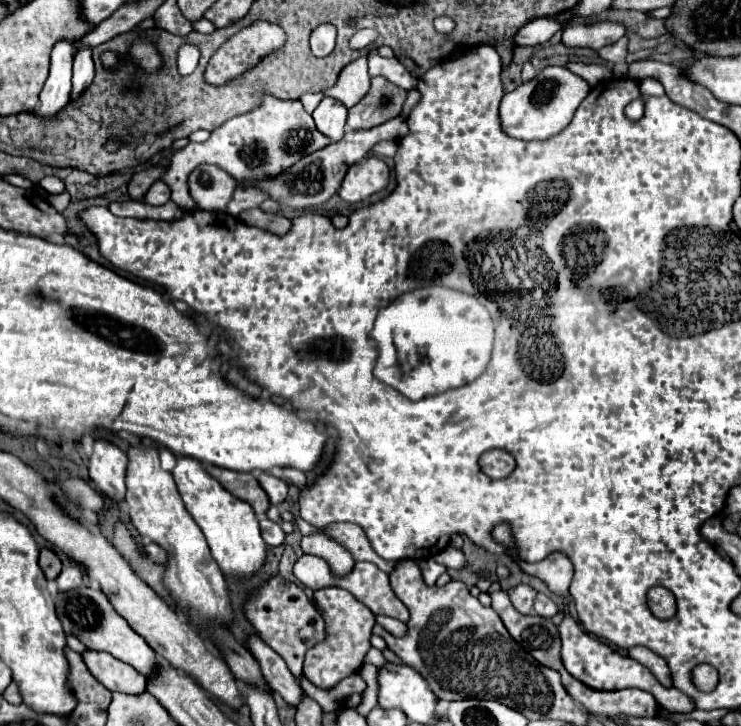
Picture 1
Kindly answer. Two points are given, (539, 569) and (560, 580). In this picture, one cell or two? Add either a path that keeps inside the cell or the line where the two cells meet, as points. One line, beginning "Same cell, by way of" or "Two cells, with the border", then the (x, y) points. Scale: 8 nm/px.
Same cell, by way of (550, 574)

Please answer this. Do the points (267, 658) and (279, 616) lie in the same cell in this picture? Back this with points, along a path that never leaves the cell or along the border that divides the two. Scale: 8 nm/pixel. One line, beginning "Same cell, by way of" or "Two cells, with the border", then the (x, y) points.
Two cells, with the border (258, 635), (266, 645), (269, 645), (276, 653), (282, 656), (287, 668), (290, 669), (300, 682)

